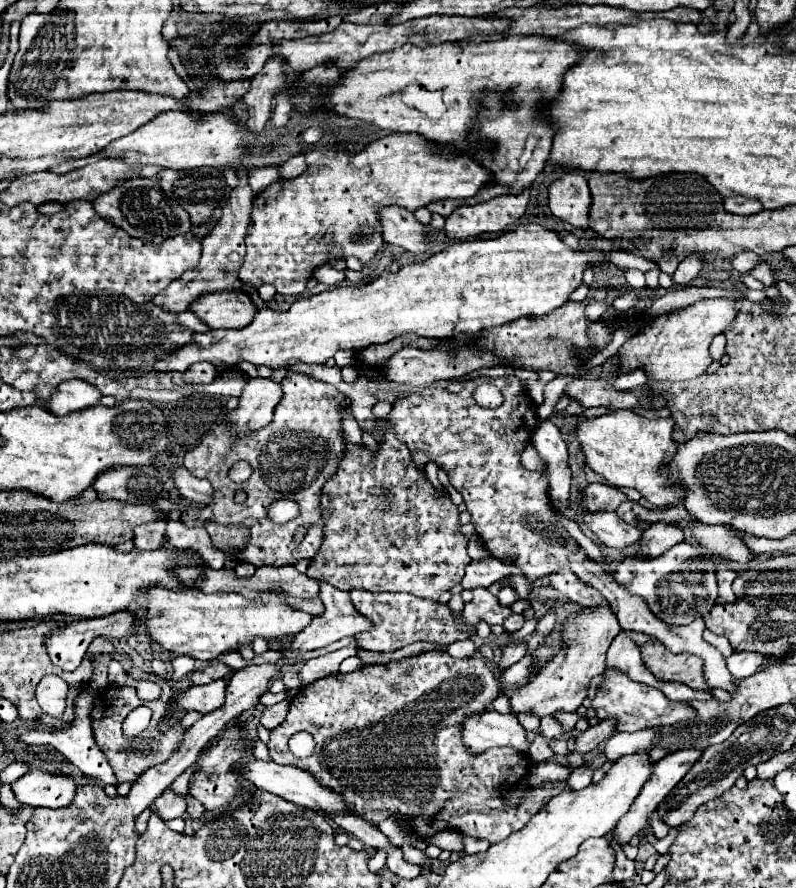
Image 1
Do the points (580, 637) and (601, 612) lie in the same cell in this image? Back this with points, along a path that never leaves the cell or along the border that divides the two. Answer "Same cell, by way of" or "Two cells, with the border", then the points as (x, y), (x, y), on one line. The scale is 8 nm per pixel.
Same cell, by way of (581, 638)

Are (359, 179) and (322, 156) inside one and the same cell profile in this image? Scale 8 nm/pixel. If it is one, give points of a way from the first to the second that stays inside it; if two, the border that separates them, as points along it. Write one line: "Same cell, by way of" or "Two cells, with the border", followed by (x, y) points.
Same cell, by way of (339, 173)

